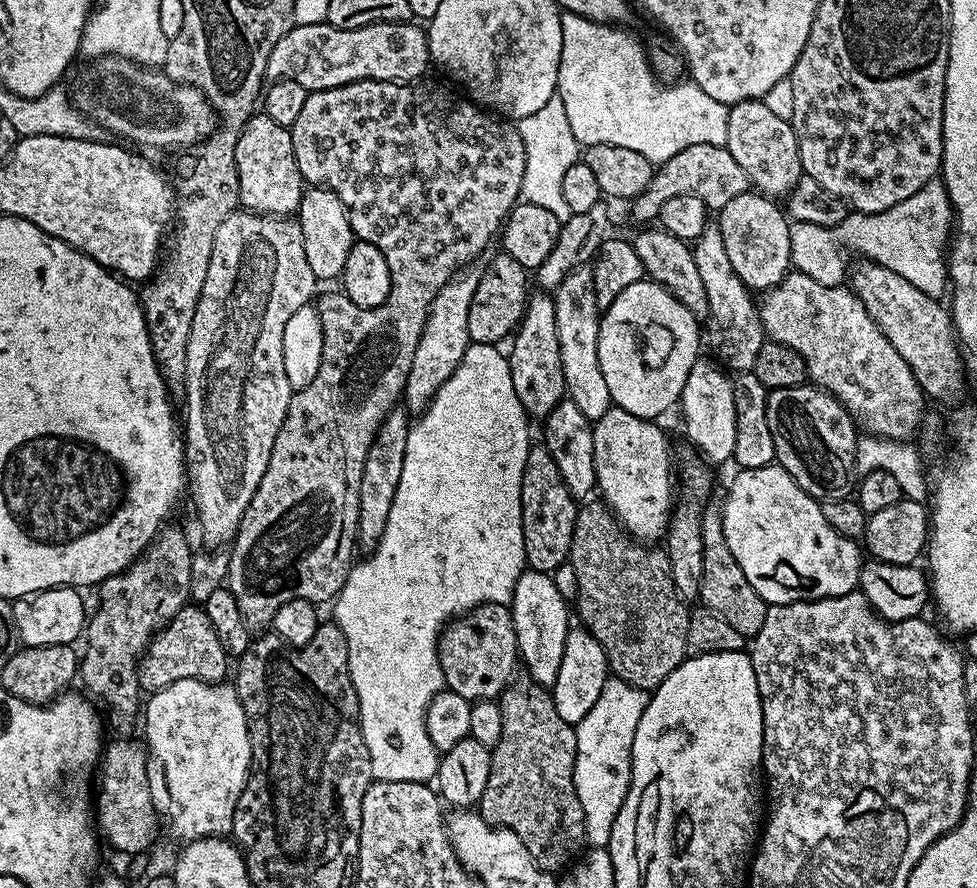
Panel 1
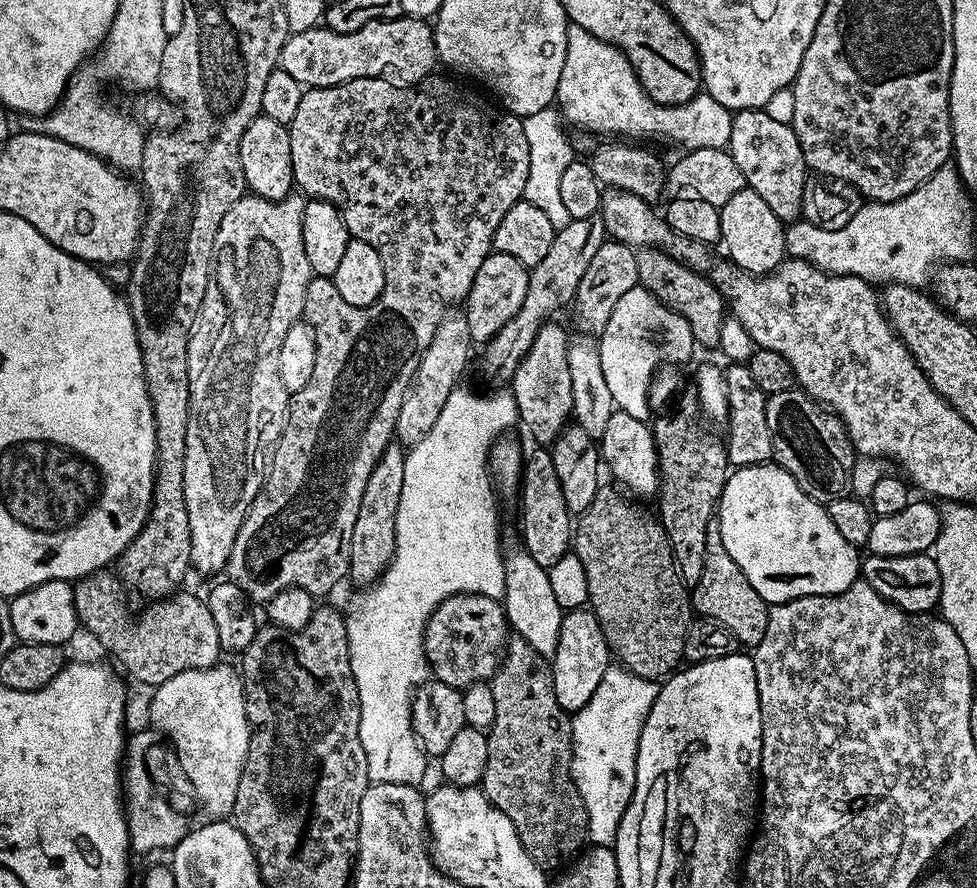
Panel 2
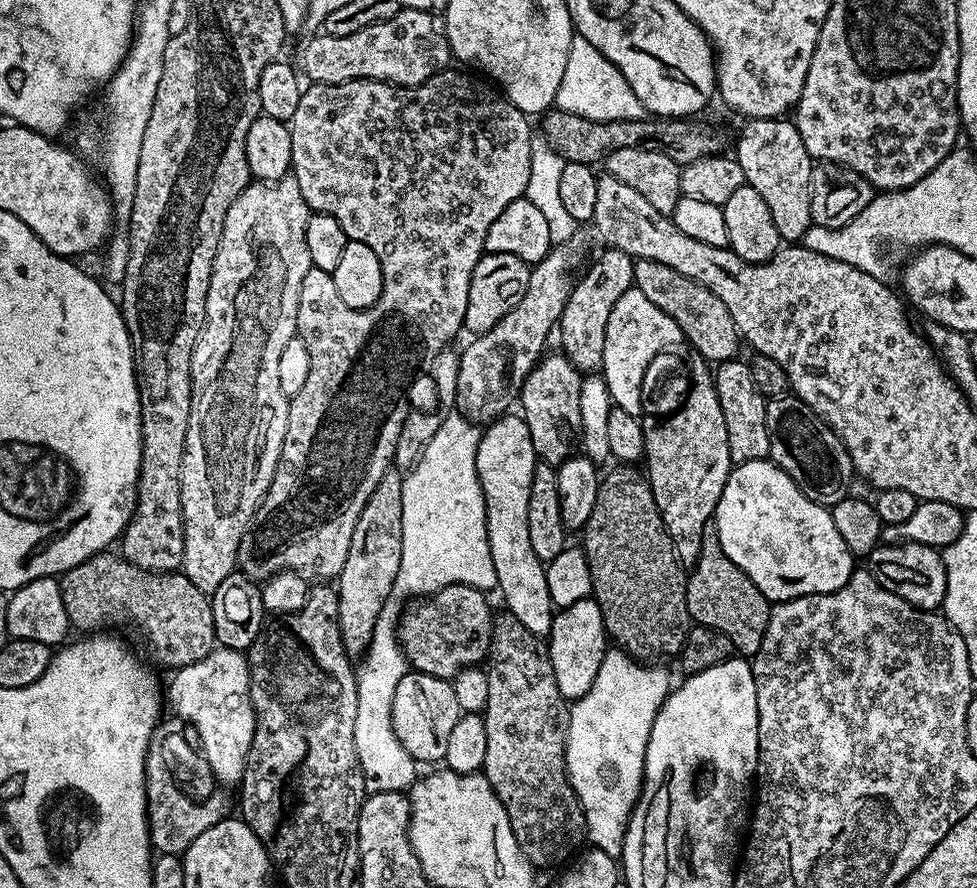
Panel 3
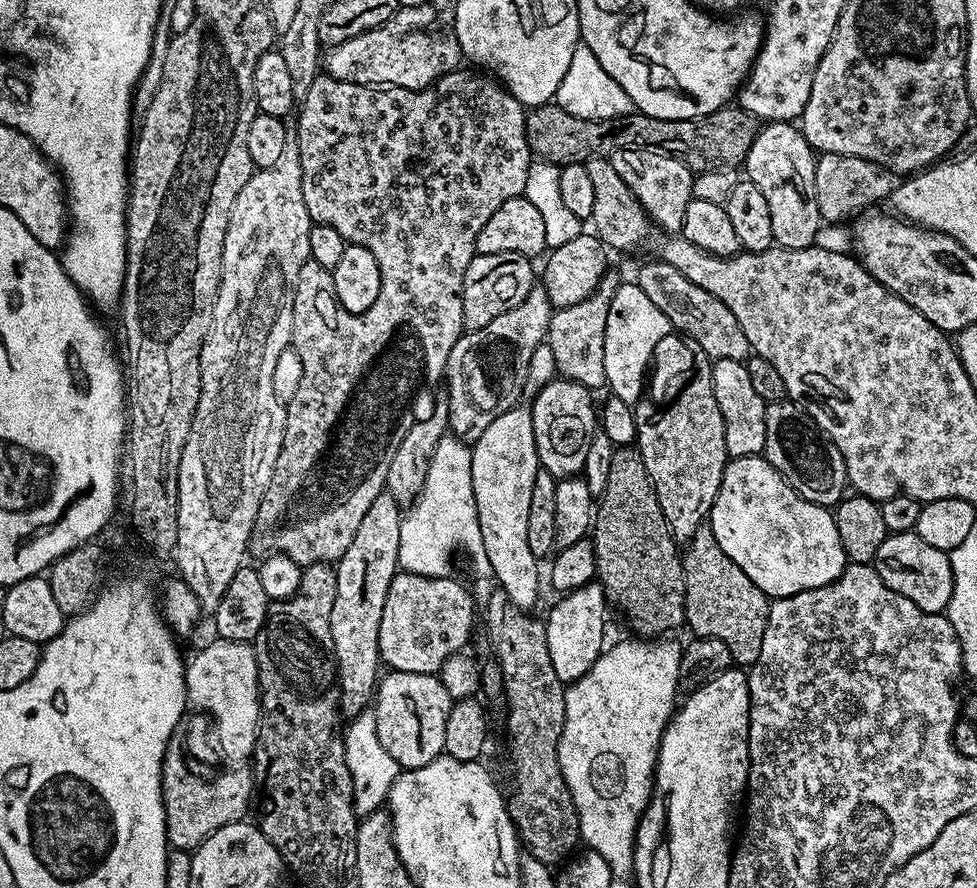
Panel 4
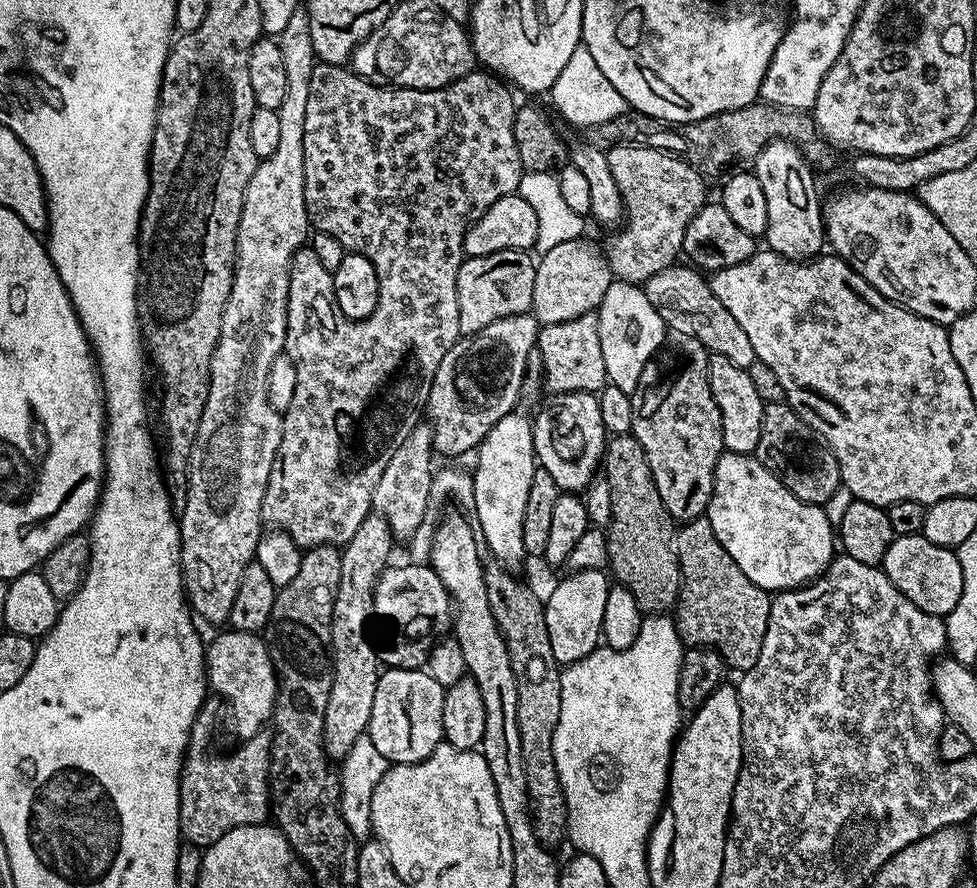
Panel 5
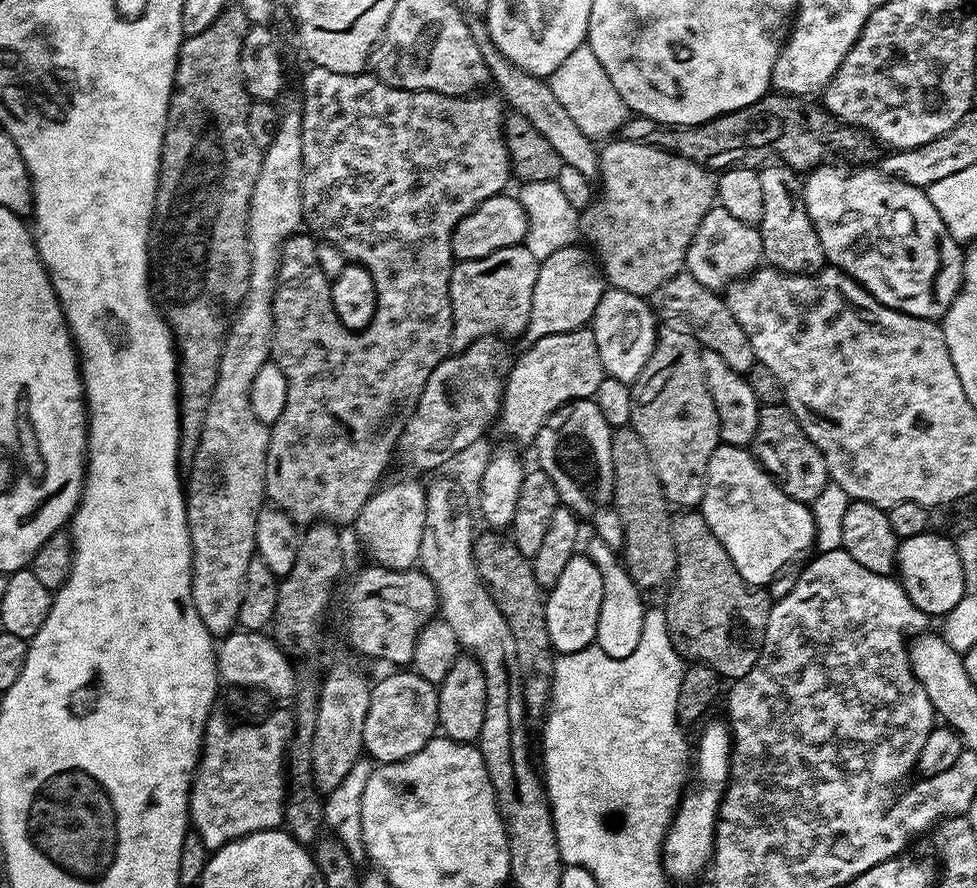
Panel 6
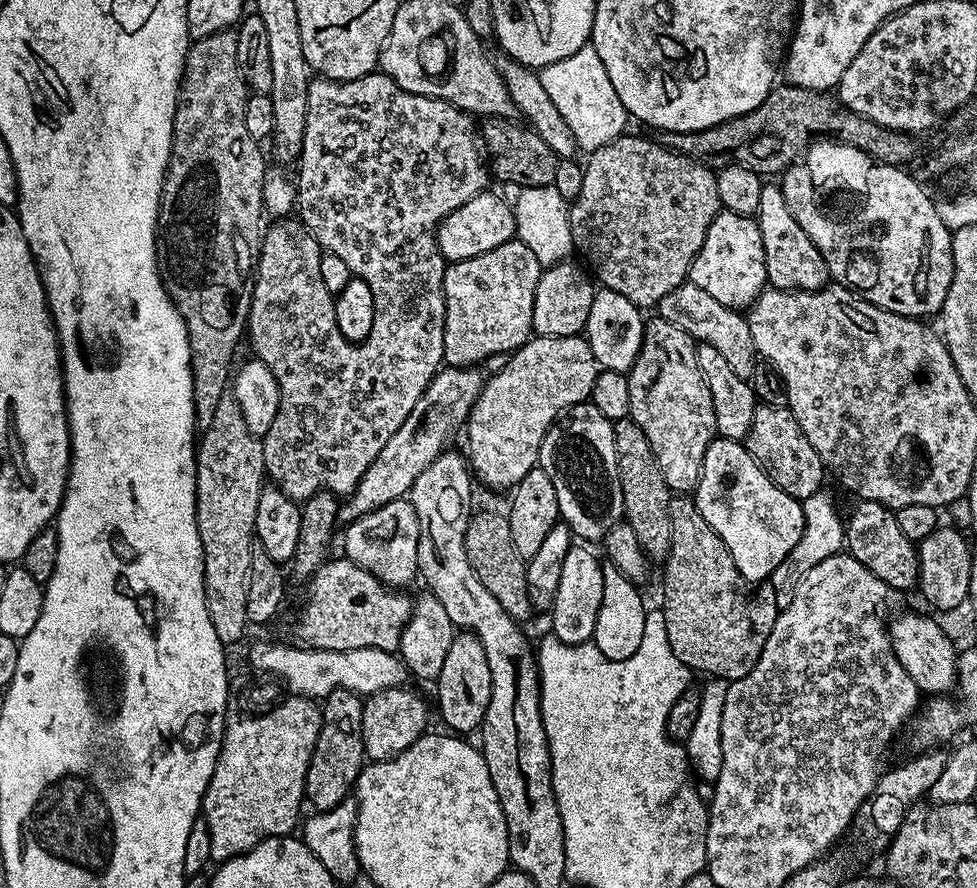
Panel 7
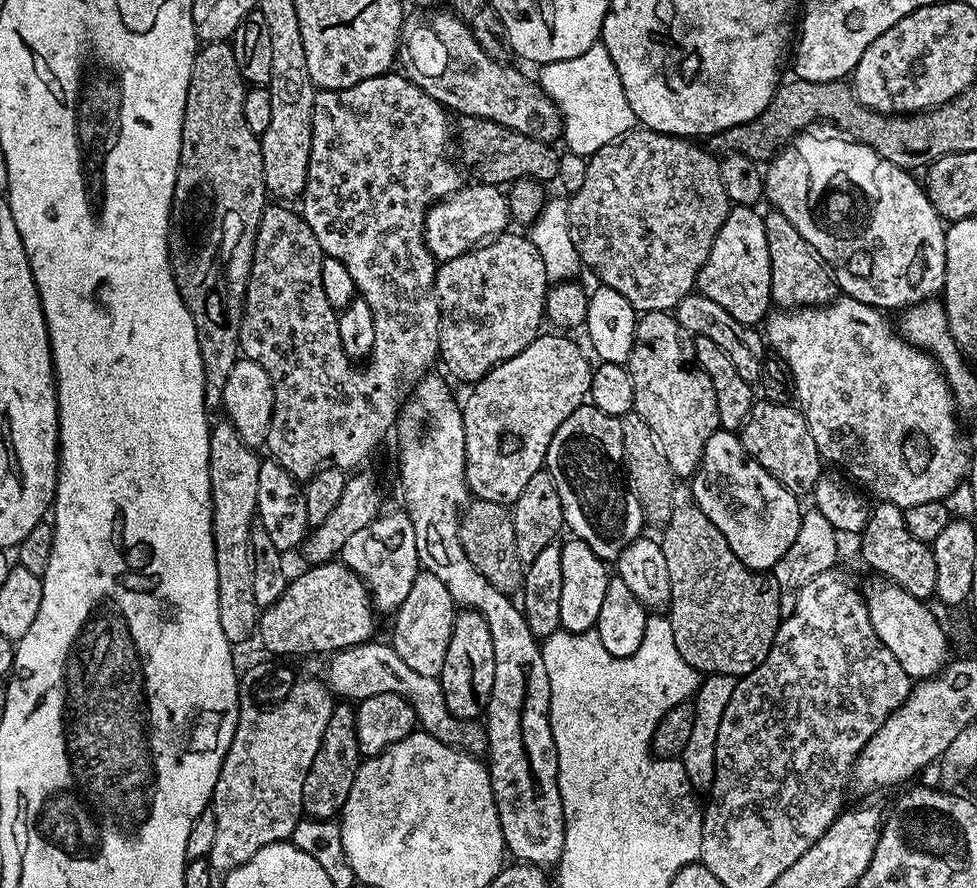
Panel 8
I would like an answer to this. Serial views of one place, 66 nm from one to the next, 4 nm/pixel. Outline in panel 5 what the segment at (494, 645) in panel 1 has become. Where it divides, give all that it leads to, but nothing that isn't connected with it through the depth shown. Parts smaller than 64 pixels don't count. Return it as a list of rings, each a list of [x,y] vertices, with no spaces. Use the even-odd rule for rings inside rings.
[[[407,562],[385,568],[378,578],[376,589],[372,595],[372,606],[377,617],[388,623],[388,641],[382,644],[382,660],[389,668],[419,668],[423,669],[428,663],[432,648],[449,635],[454,624],[454,609],[452,599],[442,584],[442,578],[427,563]]]

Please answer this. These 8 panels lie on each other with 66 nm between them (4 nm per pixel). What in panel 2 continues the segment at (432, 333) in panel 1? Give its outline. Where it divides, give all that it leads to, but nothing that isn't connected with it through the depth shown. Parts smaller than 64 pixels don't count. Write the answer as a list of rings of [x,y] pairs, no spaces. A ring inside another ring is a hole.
[[[445,315],[438,330],[434,330],[434,338],[422,354],[418,370],[414,370],[414,378],[408,383],[408,389],[402,398],[402,410],[398,410],[395,439],[405,446],[418,443],[430,432],[430,426],[434,426],[438,414],[442,412],[442,406],[461,383],[460,375],[468,368],[468,355],[471,354],[472,348],[474,349],[474,341],[470,338],[470,330],[464,315],[452,315]]]

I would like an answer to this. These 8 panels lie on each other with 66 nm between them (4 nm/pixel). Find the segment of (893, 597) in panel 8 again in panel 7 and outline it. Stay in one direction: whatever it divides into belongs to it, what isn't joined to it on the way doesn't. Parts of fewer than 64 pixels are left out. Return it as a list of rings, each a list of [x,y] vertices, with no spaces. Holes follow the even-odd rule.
[[[908,612],[896,621],[887,625],[888,636],[892,640],[892,649],[902,662],[902,670],[914,678],[917,688],[924,694],[948,694],[956,684],[956,658],[958,648],[952,645],[950,637],[936,620],[928,616],[919,616],[916,612]]]

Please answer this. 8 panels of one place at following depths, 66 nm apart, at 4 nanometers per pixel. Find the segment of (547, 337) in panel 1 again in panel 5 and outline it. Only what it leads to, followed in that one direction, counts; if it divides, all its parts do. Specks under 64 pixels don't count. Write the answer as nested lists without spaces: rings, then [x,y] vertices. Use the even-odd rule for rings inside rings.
[[[566,392],[555,397],[553,412],[537,411],[532,425],[533,446],[539,467],[561,490],[583,493],[604,459],[606,433],[599,399],[591,392]]]

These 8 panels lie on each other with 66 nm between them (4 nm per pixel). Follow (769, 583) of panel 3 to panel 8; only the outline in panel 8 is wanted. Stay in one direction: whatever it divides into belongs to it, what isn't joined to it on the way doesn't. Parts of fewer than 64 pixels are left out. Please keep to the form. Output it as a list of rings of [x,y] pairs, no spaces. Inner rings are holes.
[[[732,434],[724,435],[728,436],[722,437],[716,444],[717,456],[705,455],[702,460],[704,468],[713,468],[714,471],[720,473],[710,477],[709,480],[702,481],[700,489],[698,487],[695,489],[694,499],[706,514],[706,518],[710,518],[710,522],[714,522],[718,530],[722,530],[730,550],[734,550],[737,558],[753,572],[767,573],[778,562],[782,554],[790,548],[790,544],[798,535],[802,513],[801,501],[793,492],[783,488],[765,468],[752,466],[748,472],[747,466],[736,457],[742,452],[739,439]]]

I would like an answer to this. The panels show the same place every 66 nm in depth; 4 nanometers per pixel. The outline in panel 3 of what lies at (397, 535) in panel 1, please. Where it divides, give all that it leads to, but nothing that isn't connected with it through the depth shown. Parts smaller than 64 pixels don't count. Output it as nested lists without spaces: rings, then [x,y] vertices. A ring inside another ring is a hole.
[[[452,410],[441,419],[434,438],[424,448],[420,459],[404,476],[402,490],[402,562],[398,566],[396,581],[392,587],[392,600],[427,598],[433,592],[451,584],[465,584],[481,590],[495,589],[496,578],[490,545],[487,542],[486,506],[482,486],[479,484],[475,455],[481,429],[467,415]],[[396,602],[385,604],[378,622],[374,626],[368,651],[358,664],[356,689],[358,690],[358,718],[354,718],[354,746],[358,750],[358,762],[362,770],[365,793],[404,792],[418,779],[417,761],[402,746],[392,722],[392,703],[396,697],[398,682],[410,665],[404,659],[404,649],[398,639],[398,617],[401,605]]]

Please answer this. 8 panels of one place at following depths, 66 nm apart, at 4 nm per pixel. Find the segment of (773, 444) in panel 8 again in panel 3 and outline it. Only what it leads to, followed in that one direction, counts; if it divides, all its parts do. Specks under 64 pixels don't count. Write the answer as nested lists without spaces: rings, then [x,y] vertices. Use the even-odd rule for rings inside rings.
[[[791,394],[766,403],[766,430],[770,434],[769,457],[815,504],[831,506],[850,494],[854,481],[852,459],[836,432],[806,402]]]

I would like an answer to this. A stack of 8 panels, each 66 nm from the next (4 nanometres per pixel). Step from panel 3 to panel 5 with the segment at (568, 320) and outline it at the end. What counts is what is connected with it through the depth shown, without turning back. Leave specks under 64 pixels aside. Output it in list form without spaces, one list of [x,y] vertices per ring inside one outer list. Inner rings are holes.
[[[595,311],[582,314],[581,317],[574,318],[573,321],[558,322],[557,325],[543,325],[538,337],[538,347],[542,354],[542,362],[544,363],[544,379],[549,389],[553,388],[553,393],[563,394],[566,392],[591,392],[593,394],[599,393],[600,389],[608,383],[608,375],[606,374],[606,362],[602,362],[602,338],[598,338],[598,322],[599,315]]]

